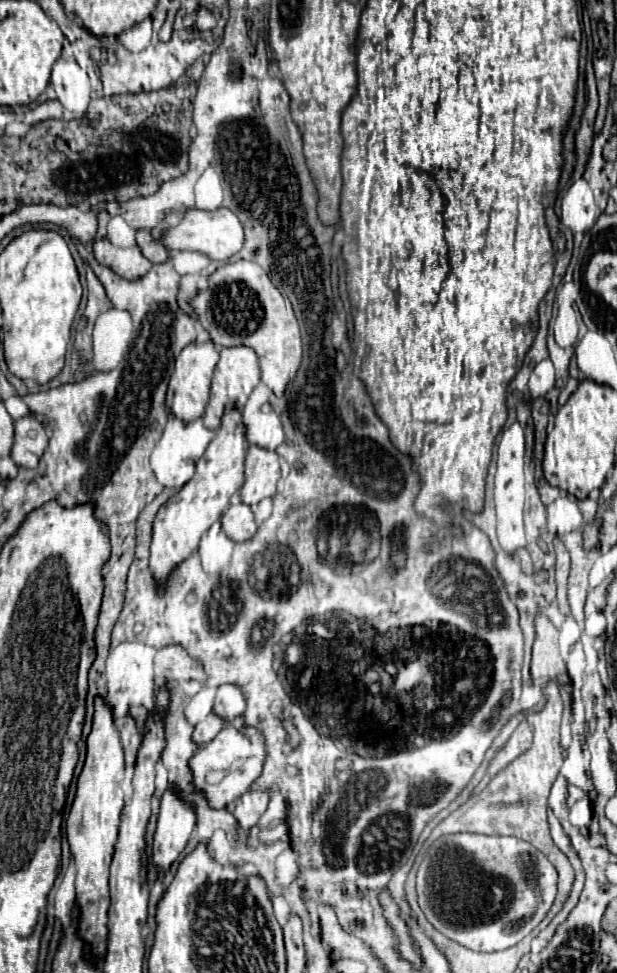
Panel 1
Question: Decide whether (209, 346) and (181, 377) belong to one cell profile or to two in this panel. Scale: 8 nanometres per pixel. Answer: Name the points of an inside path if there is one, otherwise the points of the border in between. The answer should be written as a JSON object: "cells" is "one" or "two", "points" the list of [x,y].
{"cells":"one","points":[[186,362]]}

